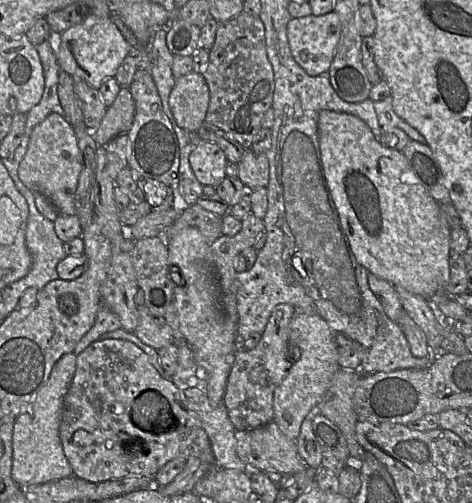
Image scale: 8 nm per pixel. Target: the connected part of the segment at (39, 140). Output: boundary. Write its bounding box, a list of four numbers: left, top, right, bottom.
[18,112,83,215]

